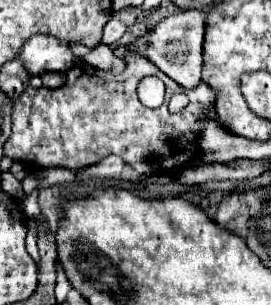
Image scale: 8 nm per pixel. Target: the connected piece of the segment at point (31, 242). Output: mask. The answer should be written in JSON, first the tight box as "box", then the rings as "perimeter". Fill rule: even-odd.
{"box":[26,219,40,262],"perimeter":[[[28,219],[28,232],[26,237],[26,250],[33,260],[40,262],[39,250],[37,246],[37,227],[35,219]]]}

